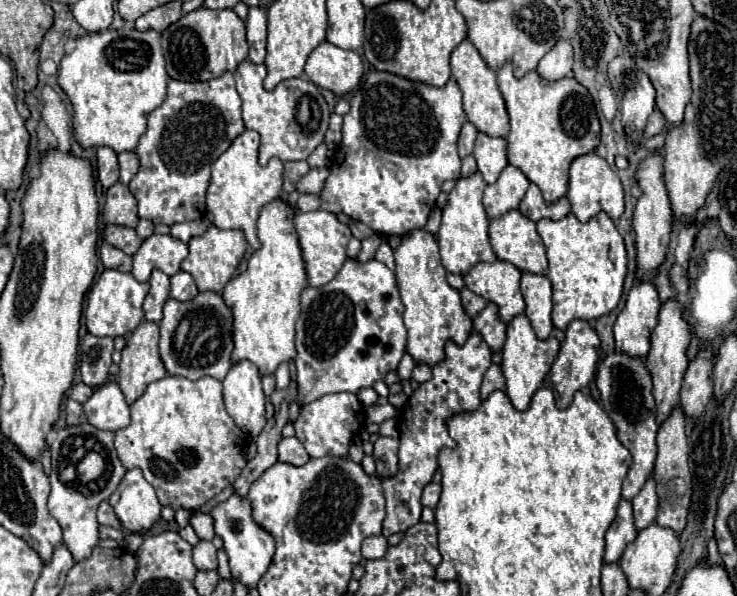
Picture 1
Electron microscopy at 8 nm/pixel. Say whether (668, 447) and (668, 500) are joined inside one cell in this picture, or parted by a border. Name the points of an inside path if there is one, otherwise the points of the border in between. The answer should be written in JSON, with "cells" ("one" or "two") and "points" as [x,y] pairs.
{"cells":"one","points":[[662,474]]}

